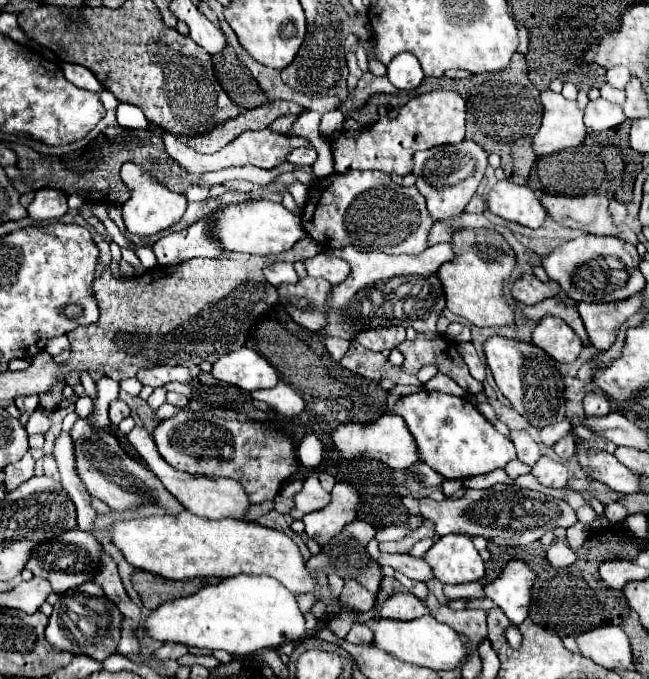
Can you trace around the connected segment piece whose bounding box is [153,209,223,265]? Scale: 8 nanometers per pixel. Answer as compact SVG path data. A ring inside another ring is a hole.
M211 209L205 213L203 219L199 219L195 225L187 227L179 233L169 233L167 237L161 237L153 245L153 253L157 257L159 265L179 265L183 261L195 259L195 257L207 257L207 259L219 259L223 255L223 249L219 247L219 241L213 235L213 223L219 209Z

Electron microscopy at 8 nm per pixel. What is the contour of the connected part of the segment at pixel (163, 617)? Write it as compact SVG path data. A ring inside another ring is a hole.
M235 575L217 585L203 587L189 597L163 603L149 615L145 627L159 641L175 641L211 651L223 649L231 655L249 655L263 647L275 649L307 637L297 597L267 575Z

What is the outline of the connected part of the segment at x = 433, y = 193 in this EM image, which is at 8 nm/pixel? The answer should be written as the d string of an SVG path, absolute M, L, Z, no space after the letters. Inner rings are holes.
M473 141L461 143L457 147L453 145L441 145L427 151L419 151L413 157L415 167L413 175L417 177L415 187L421 191L421 195L427 199L427 211L433 221L451 219L455 215L461 215L465 205L475 195L479 181L483 179L485 167L487 167L487 153Z

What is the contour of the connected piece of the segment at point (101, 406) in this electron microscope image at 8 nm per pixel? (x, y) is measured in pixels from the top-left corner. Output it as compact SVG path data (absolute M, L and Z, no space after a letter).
M103 377L101 381L97 381L97 399L95 399L95 421L93 421L93 427L101 429L101 427L107 427L109 425L109 417L107 417L107 409L109 409L109 403L115 401L119 395L119 383L109 379L109 377Z

